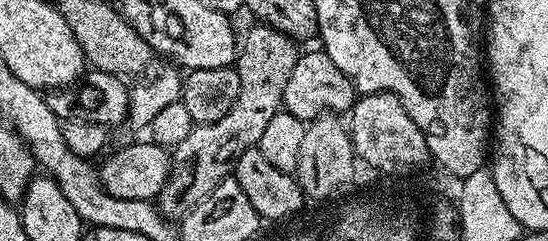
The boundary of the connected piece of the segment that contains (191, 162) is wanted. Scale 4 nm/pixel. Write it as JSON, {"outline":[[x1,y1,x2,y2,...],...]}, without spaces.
{"outline":[[257,23,248,33,243,33,238,48,235,70,240,83,238,102,230,106,226,118,213,124,198,124,178,147,171,149,172,170,158,197,158,207,169,218,183,217,198,202,205,200,224,180,233,175,236,159,248,148,255,148,266,130,266,122,281,111,286,82,296,65,297,41,278,28]]}

